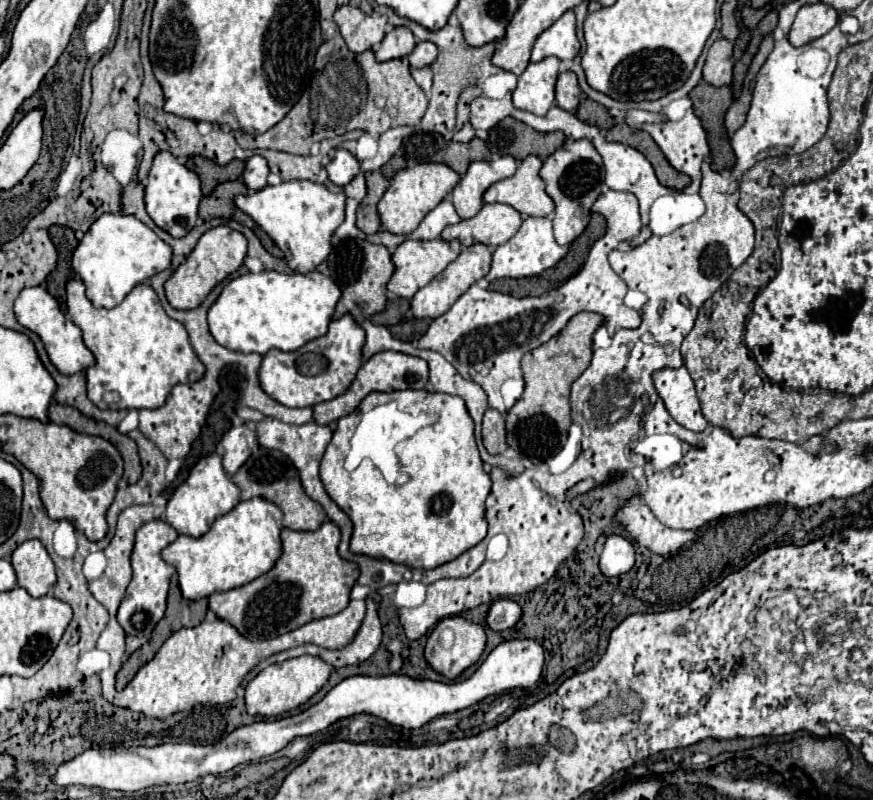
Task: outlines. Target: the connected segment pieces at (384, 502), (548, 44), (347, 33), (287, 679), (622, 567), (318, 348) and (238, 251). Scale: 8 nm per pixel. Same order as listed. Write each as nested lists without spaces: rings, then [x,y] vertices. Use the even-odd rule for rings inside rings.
[[[411,388],[402,392],[370,392],[360,402],[358,410],[338,420],[320,462],[320,478],[328,496],[354,524],[350,540],[350,552],[354,554],[386,558],[396,564],[428,570],[454,560],[486,536],[484,500],[490,494],[492,482],[482,468],[474,440],[474,422],[460,396]],[[392,400],[400,404],[402,412],[410,414],[410,420],[420,422],[418,432],[394,448],[402,470],[410,476],[402,486],[386,484],[384,474],[370,458],[364,458],[354,472],[344,468],[358,416]]]
[[[568,10],[536,38],[532,46],[532,62],[540,62],[546,56],[572,60],[578,50],[580,42],[576,38],[576,16]]]
[[[340,6],[334,14],[334,22],[340,28],[350,52],[364,52],[376,48],[386,34],[386,16],[366,14],[356,6]]]
[[[298,656],[284,660],[282,664],[270,664],[248,682],[244,698],[246,712],[258,716],[280,716],[284,712],[290,712],[308,702],[308,698],[314,696],[326,684],[328,676],[330,676],[330,664],[326,664],[316,656]]]
[[[610,534],[606,536],[602,554],[600,554],[600,570],[604,576],[620,576],[634,566],[634,546],[624,536]]]
[[[344,314],[342,318],[330,324],[326,336],[310,340],[300,350],[296,352],[270,350],[268,354],[264,354],[258,370],[260,388],[270,398],[290,408],[304,408],[324,400],[332,400],[350,386],[358,368],[362,366],[362,344],[364,344],[364,330],[352,320],[350,314]],[[318,356],[324,358],[324,364],[322,360],[316,360]]]
[[[226,224],[206,230],[200,236],[194,250],[186,256],[186,260],[166,280],[164,290],[166,290],[168,302],[178,310],[190,310],[192,306],[198,306],[218,282],[222,282],[226,276],[230,276],[242,266],[244,256],[246,256],[246,238],[242,232],[232,230]]]

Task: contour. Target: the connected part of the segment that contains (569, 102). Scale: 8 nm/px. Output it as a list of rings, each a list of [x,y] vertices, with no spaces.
[[[574,72],[560,74],[556,82],[556,104],[562,110],[574,112],[578,108],[578,100],[580,100],[580,88],[578,88],[576,74]]]

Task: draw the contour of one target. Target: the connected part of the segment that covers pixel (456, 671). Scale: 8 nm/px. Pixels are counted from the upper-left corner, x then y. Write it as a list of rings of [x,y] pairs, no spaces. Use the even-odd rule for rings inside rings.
[[[450,616],[450,618],[440,620],[440,622],[434,626],[434,630],[430,632],[430,636],[428,636],[428,640],[426,640],[426,648],[424,648],[424,660],[428,662],[428,666],[430,666],[434,672],[438,672],[438,674],[454,680],[454,678],[458,678],[466,668],[470,668],[472,664],[478,662],[478,658],[480,658],[482,652],[484,652],[484,646],[486,646],[486,634],[484,634],[484,630],[482,630],[482,626],[472,624],[472,622],[466,622],[462,616]],[[446,630],[452,632],[454,640],[452,640],[452,644],[446,644],[446,646],[444,646],[442,634],[444,634]]]

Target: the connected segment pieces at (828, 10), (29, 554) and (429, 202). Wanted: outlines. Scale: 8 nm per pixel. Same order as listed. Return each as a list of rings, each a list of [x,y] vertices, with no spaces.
[[[822,2],[806,4],[798,10],[788,40],[792,46],[804,46],[830,32],[836,26],[836,22],[838,22],[838,14],[832,6]]]
[[[26,540],[12,552],[12,566],[18,576],[18,584],[34,598],[48,594],[56,582],[54,562],[48,556],[40,540]]]
[[[422,162],[396,172],[396,176],[390,180],[388,190],[378,202],[378,214],[382,226],[392,234],[410,234],[420,224],[420,218],[424,218],[424,214],[432,210],[432,206],[436,206],[456,186],[458,180],[460,174],[456,174],[446,164],[436,164],[436,162]]]

